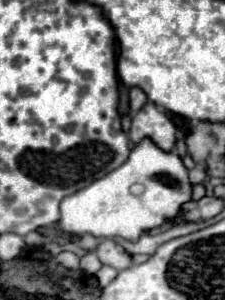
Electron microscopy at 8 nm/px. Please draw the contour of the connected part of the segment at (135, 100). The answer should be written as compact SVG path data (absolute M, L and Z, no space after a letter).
M131 87L129 89L129 103L131 103L131 113L137 113L147 103L147 95L139 87Z

